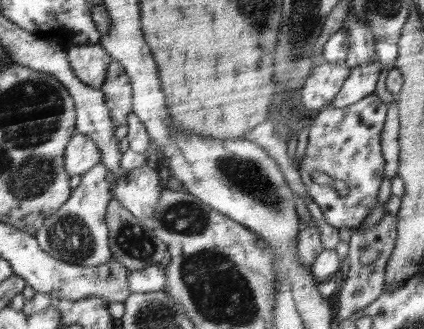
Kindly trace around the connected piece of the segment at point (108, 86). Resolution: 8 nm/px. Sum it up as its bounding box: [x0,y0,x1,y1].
[100,60,132,125]

